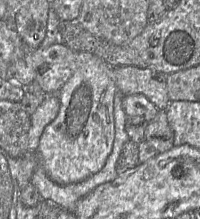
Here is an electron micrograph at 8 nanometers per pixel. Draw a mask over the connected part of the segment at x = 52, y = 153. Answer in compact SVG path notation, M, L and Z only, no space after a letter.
M77 52L77 67L72 74L72 76L68 79L68 81L60 88L60 90L57 92L57 96L60 101L60 108L57 116L55 119L50 122L43 130L39 145L37 148L36 153L30 153L26 152L24 156L21 157L21 163L20 163L20 171L18 173L18 187L20 188L20 191L25 188L27 184L31 182L32 175L34 173L34 170L38 165L42 166L47 173L47 175L52 179L54 182L66 185L66 184L72 184L77 183L80 181L83 181L90 177L91 175L97 173L100 171L103 166L106 163L106 160L109 156L109 154L112 151L112 146L114 142L115 137L115 129L114 129L114 97L115 93L117 91L116 84L113 79L113 67L109 65L107 62L105 62L102 58L99 56L90 53L90 52Z

